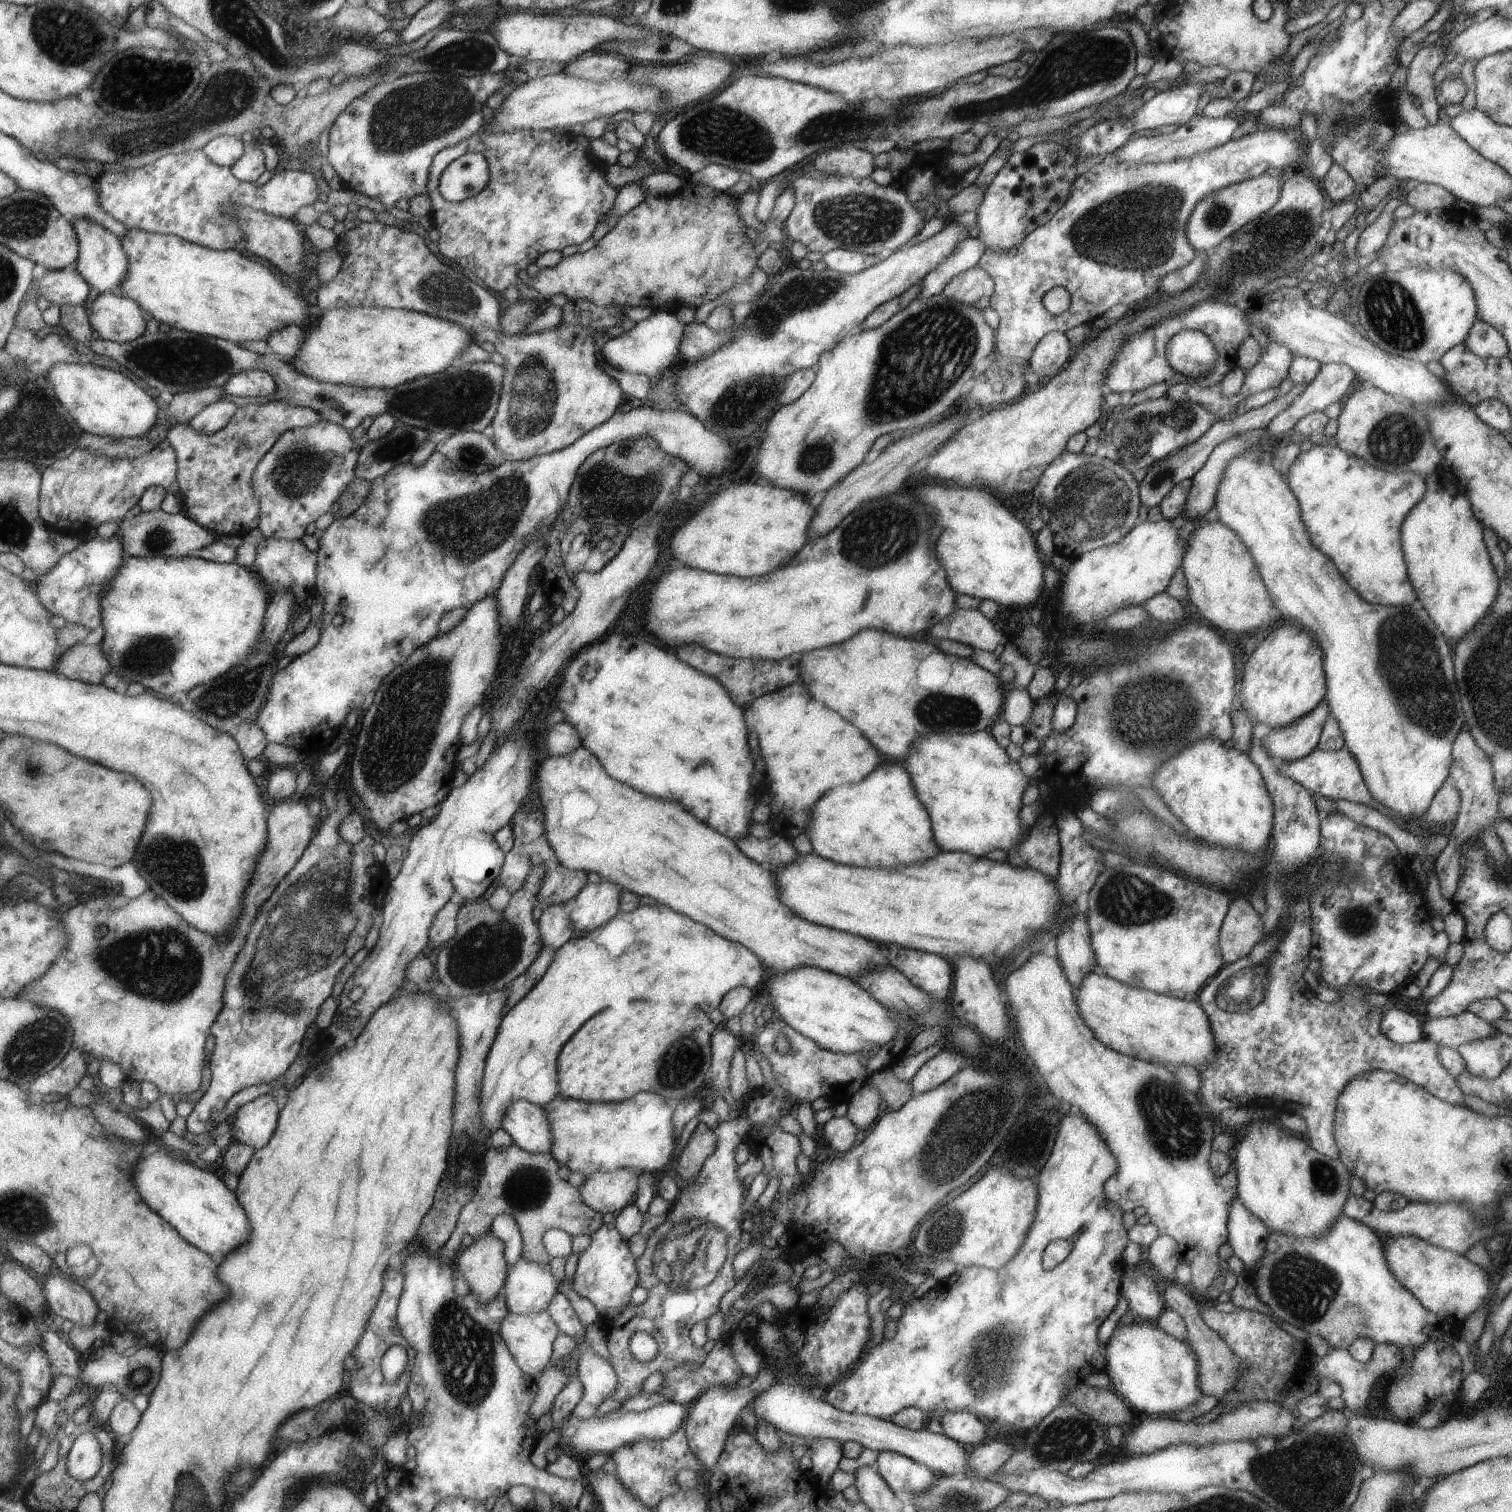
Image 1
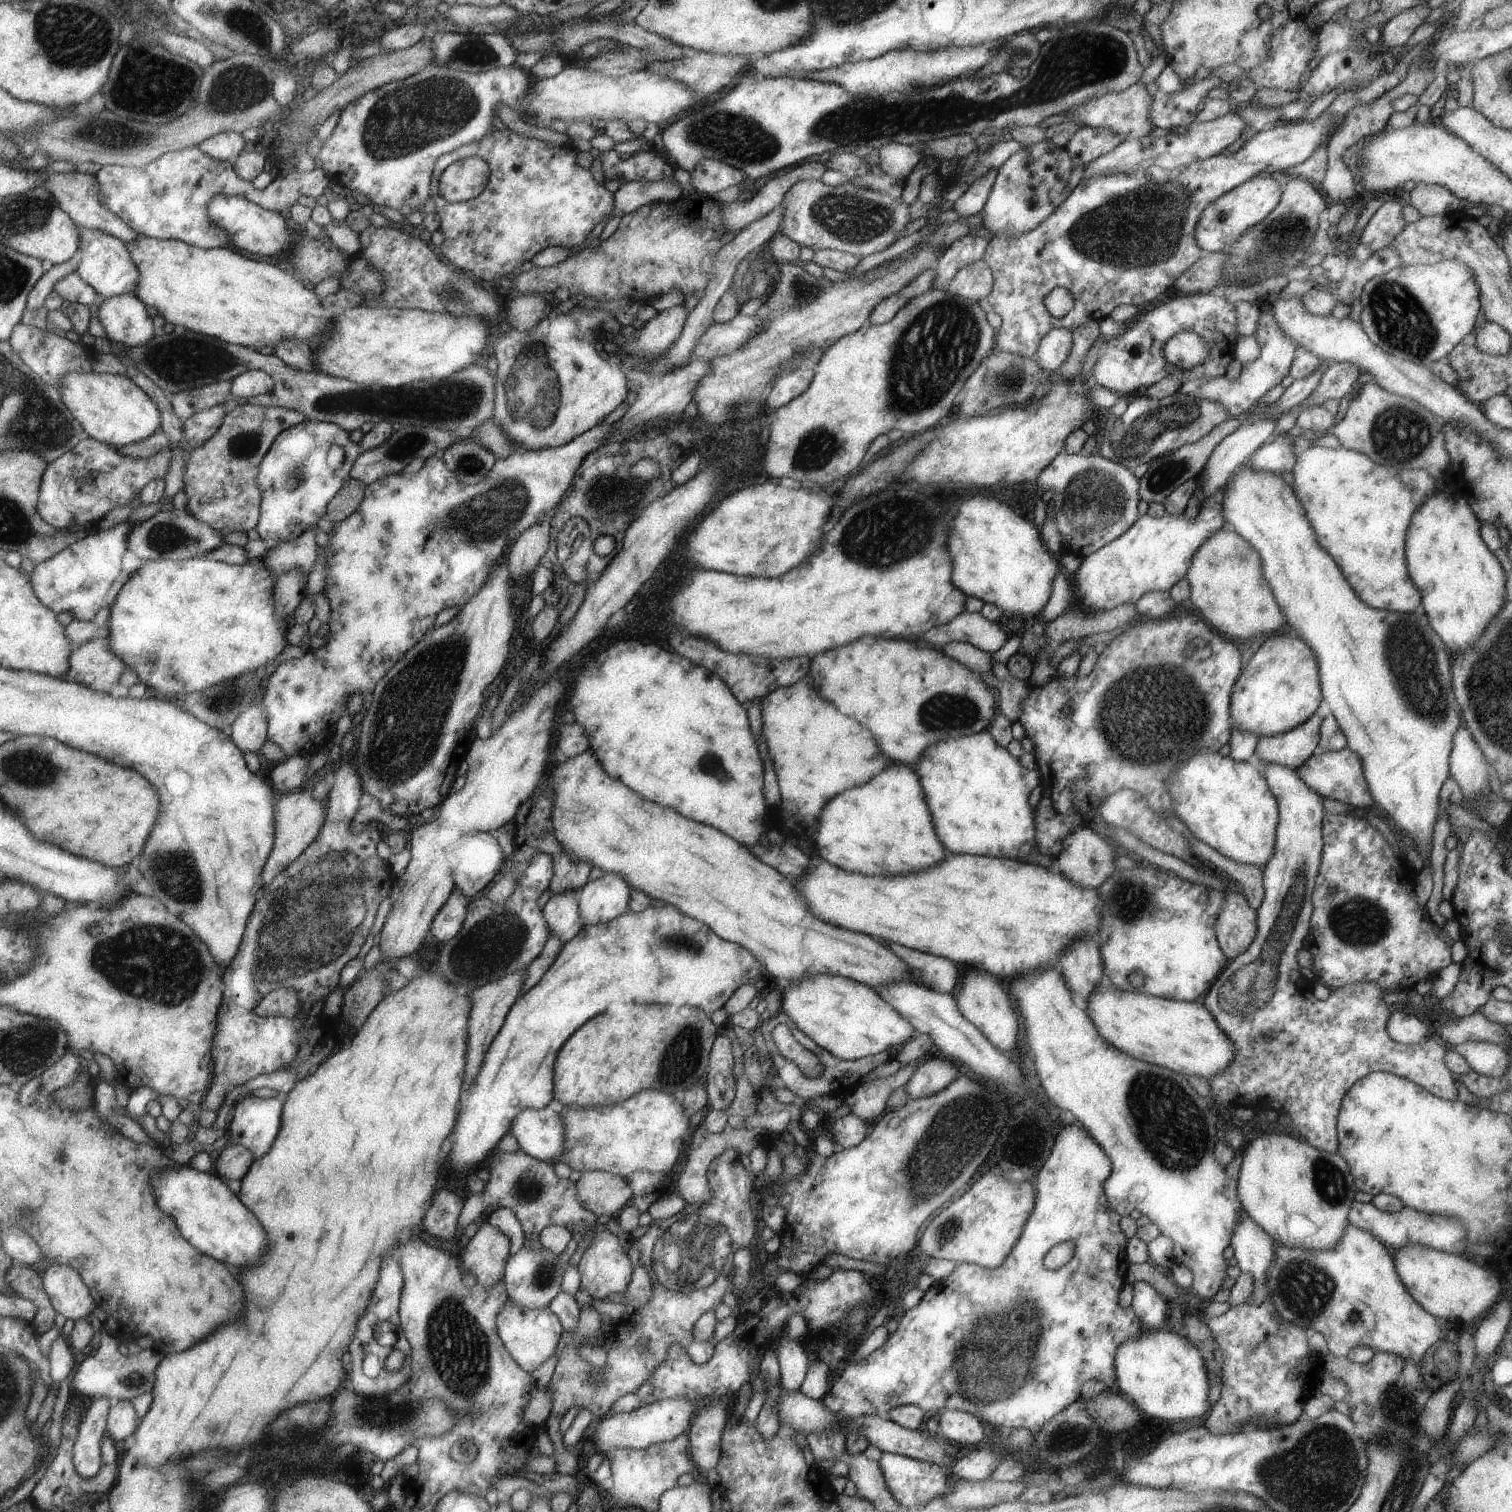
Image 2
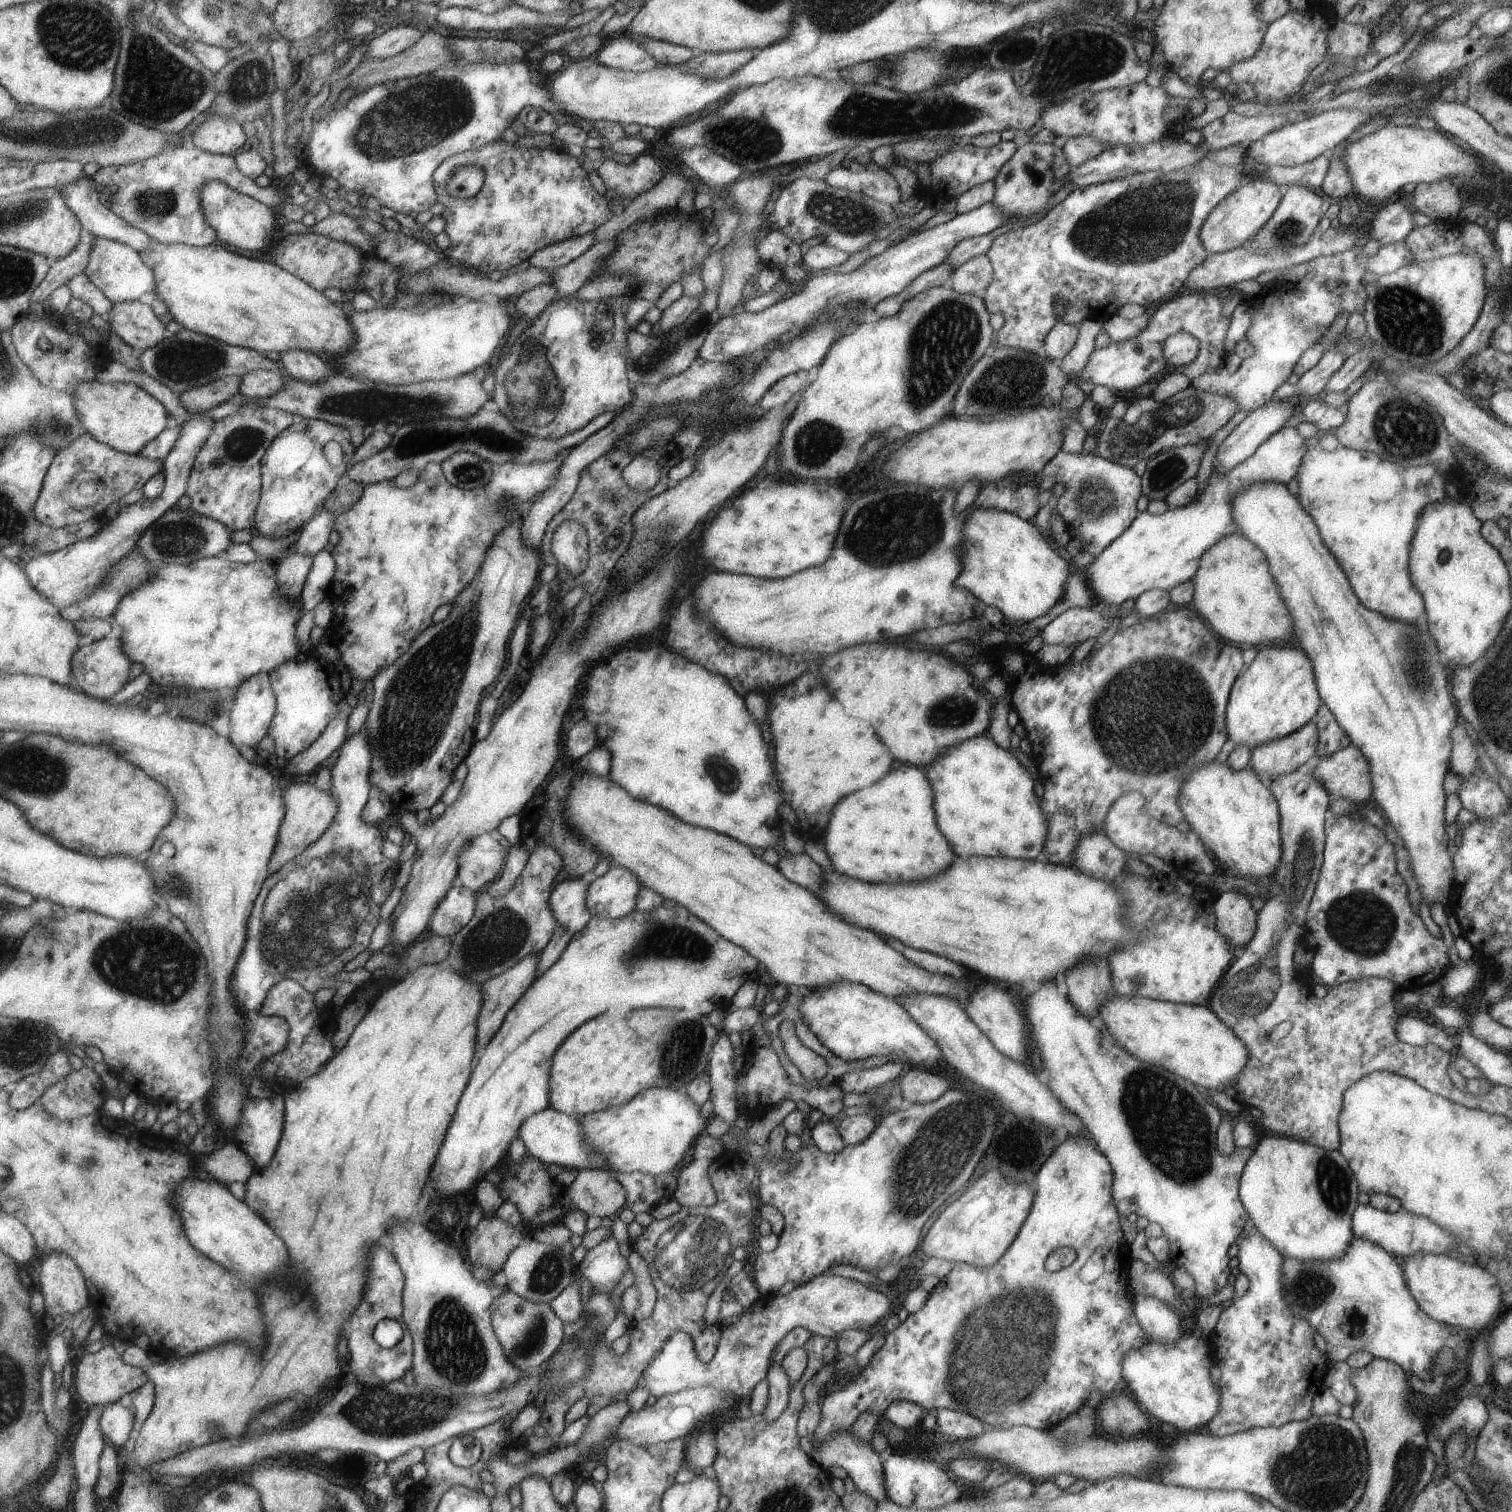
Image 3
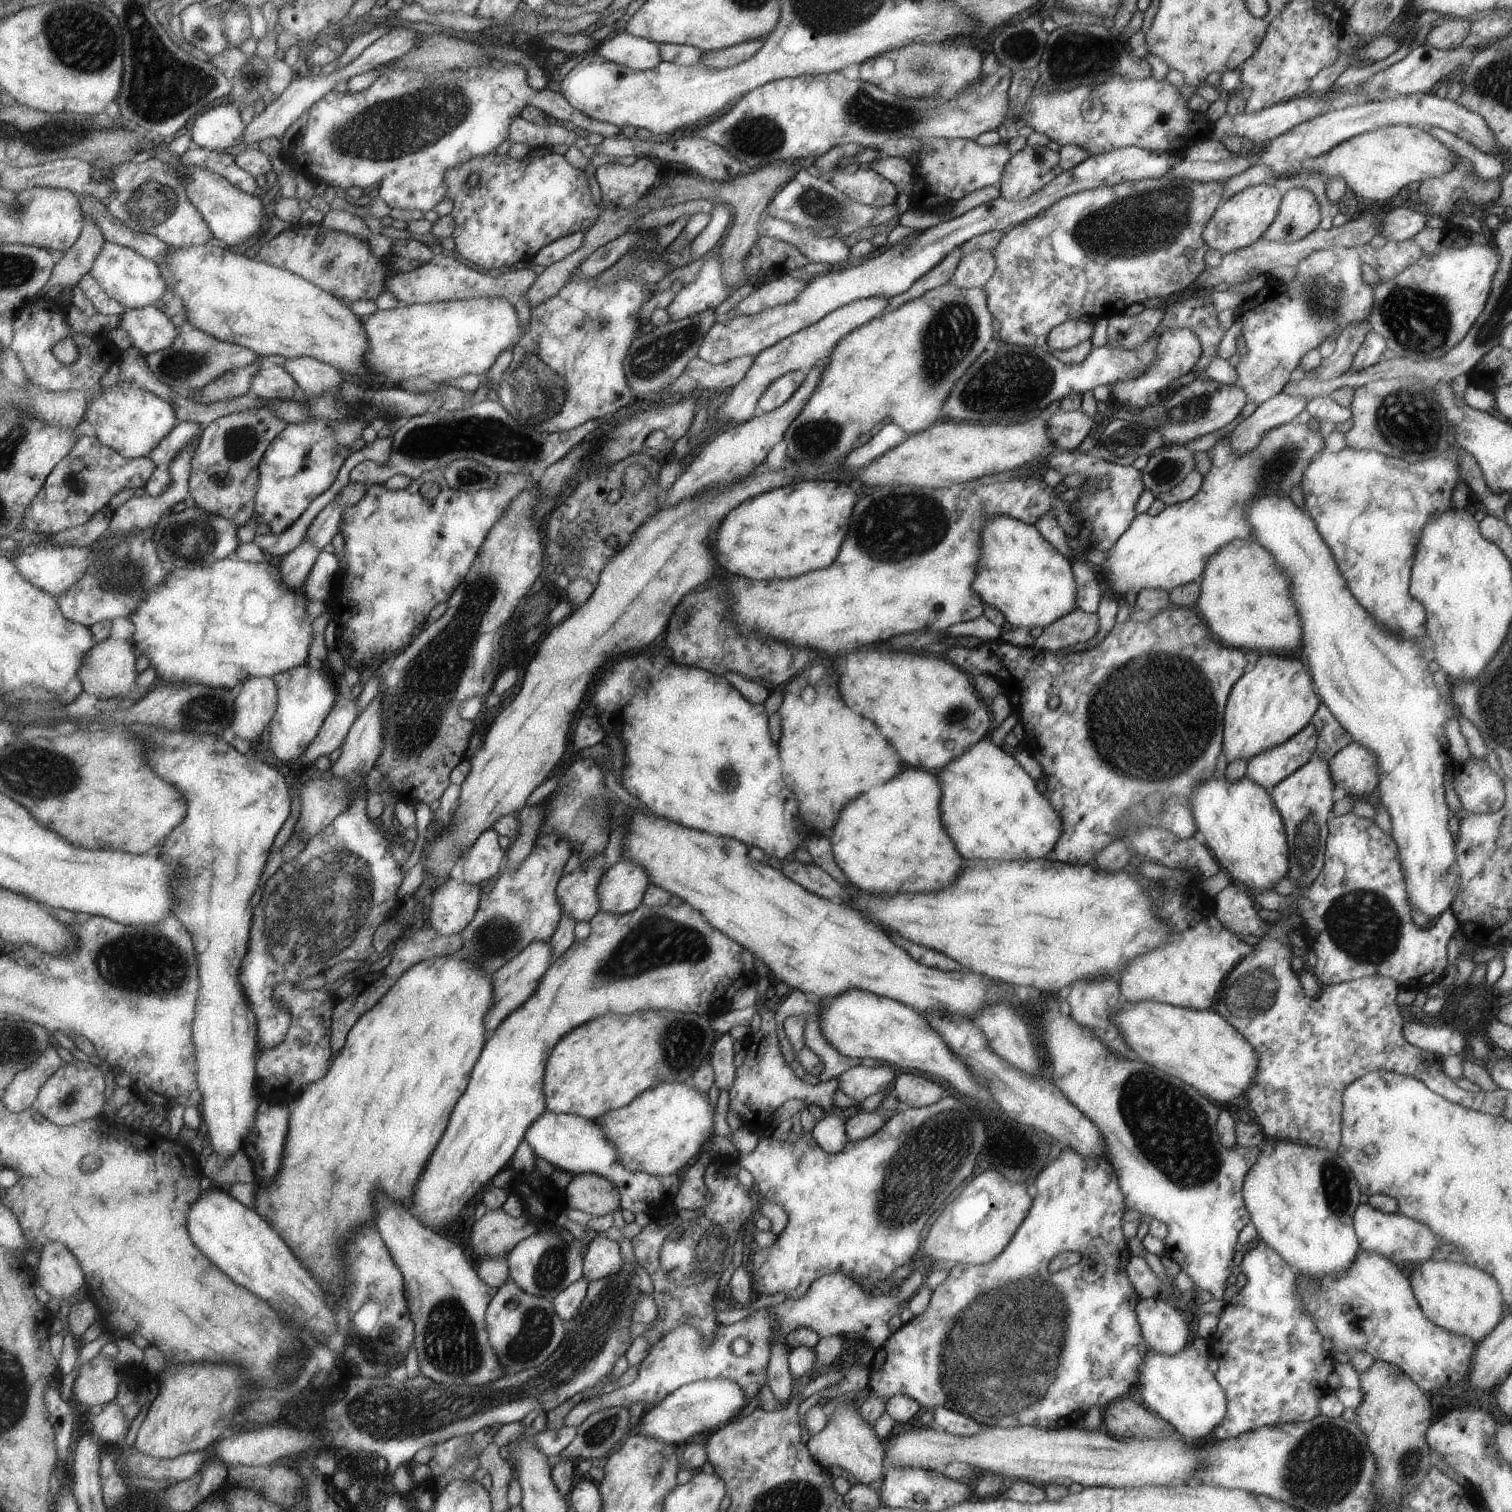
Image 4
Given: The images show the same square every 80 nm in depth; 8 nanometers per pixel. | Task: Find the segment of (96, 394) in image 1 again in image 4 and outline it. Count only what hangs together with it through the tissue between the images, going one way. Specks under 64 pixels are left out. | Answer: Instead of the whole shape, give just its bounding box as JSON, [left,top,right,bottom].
[84,381,181,459]

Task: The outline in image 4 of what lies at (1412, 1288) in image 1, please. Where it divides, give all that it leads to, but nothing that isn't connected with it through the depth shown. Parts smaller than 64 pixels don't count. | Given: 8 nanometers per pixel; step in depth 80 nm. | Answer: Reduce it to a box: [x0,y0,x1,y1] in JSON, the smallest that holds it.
[1408,1256,1503,1343]

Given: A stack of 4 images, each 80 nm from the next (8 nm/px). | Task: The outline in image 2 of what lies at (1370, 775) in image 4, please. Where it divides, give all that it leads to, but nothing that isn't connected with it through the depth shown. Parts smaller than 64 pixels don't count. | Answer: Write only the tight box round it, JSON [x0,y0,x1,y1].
[1294,746,1375,808]

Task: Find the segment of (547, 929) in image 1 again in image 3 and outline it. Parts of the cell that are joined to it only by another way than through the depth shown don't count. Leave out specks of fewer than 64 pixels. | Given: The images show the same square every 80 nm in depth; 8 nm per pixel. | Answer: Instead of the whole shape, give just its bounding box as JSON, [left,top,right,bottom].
[548,880,591,935]

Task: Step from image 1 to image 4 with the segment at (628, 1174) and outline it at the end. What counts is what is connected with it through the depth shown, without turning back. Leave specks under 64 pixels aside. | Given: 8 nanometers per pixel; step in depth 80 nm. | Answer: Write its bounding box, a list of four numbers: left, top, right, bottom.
[562,1174,620,1217]

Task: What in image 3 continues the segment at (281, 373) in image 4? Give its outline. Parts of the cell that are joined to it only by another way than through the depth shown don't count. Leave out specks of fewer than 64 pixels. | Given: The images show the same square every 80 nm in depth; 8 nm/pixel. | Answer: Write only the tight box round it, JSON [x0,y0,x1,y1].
[239,369,285,398]

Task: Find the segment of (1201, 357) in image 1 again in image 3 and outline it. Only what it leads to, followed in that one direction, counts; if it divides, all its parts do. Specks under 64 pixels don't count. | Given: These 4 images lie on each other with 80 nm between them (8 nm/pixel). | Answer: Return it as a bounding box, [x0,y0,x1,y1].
[1162,331,1202,367]

